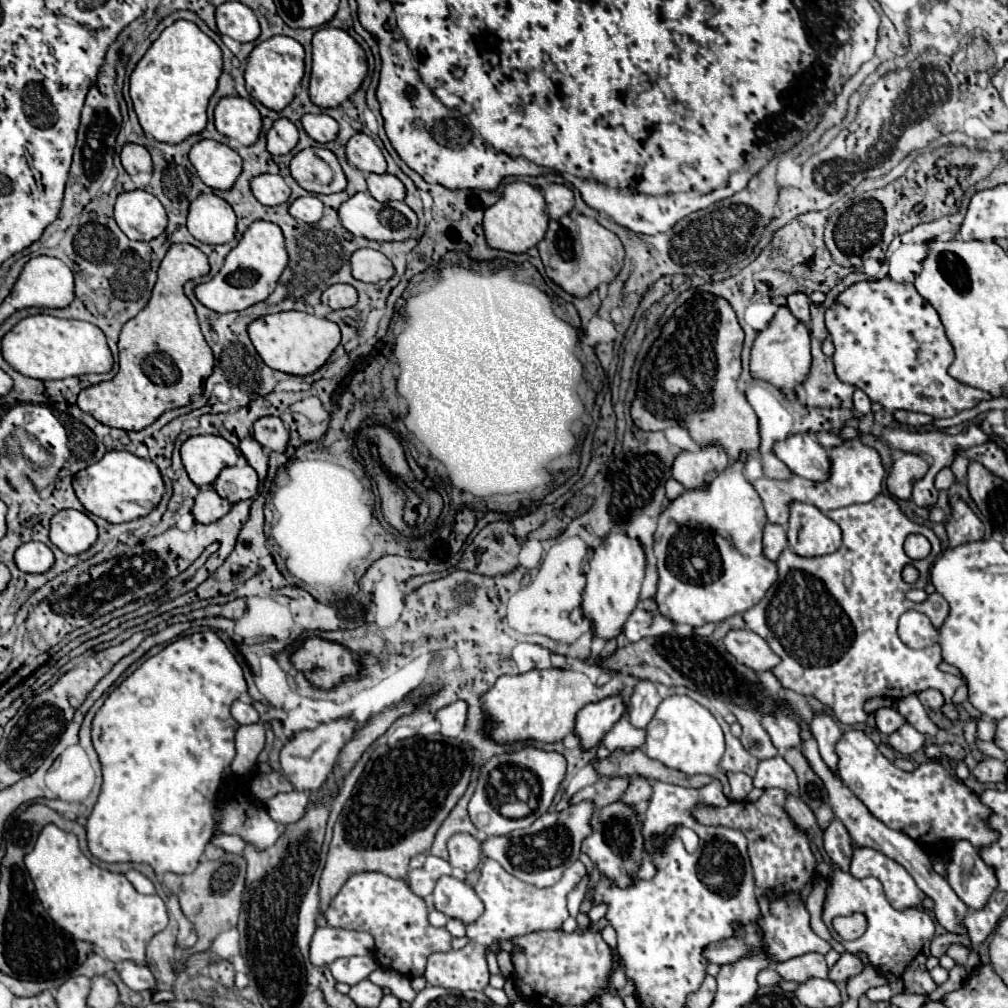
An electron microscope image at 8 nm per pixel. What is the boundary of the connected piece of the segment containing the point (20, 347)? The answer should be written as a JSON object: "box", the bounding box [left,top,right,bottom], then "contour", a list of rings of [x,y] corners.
{"box":[1,315,113,379],"contour":[[[31,315],[21,319],[1,341],[5,361],[25,377],[65,379],[85,373],[107,373],[113,357],[105,341],[105,333],[87,321],[59,319],[53,315]]]}

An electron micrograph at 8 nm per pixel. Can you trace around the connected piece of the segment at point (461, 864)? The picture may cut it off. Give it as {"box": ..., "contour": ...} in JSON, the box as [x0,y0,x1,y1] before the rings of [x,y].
{"box":[447,833,481,873],"contour":[[[457,833],[449,839],[447,847],[449,847],[451,867],[459,867],[465,873],[473,871],[481,861],[481,841],[471,835]]]}

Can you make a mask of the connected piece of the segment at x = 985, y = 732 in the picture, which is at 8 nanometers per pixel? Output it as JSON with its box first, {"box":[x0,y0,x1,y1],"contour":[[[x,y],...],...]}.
{"box":[977,719,995,741],"contour":[[[977,719],[977,739],[993,741],[993,733],[995,733],[995,721],[993,719],[987,719],[987,721]]]}

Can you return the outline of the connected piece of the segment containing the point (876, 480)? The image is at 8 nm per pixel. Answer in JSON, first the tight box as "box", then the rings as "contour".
{"box":[753,439,885,525],"contour":[[[855,439],[855,441],[843,441],[837,447],[831,447],[827,453],[829,453],[831,469],[829,469],[829,479],[825,481],[809,481],[799,475],[791,475],[789,479],[783,479],[783,481],[761,477],[753,483],[759,497],[763,499],[763,505],[771,523],[781,523],[781,525],[787,523],[791,501],[807,501],[825,513],[825,511],[847,507],[853,503],[869,503],[881,493],[885,469],[877,449],[867,447],[859,439]]]}

